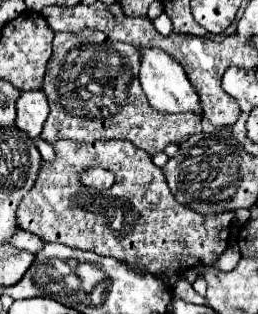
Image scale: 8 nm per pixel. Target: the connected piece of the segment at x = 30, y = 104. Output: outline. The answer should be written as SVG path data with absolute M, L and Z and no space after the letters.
M22 91L16 101L16 111L16 125L36 139L50 111L44 91Z

